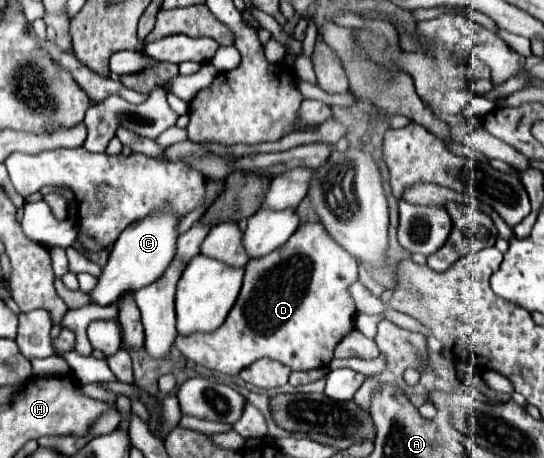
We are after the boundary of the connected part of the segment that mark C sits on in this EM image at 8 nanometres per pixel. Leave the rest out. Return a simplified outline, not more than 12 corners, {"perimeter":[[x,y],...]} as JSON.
{"perimeter":[[174,214],[130,224],[88,292],[108,306],[174,258]]}

